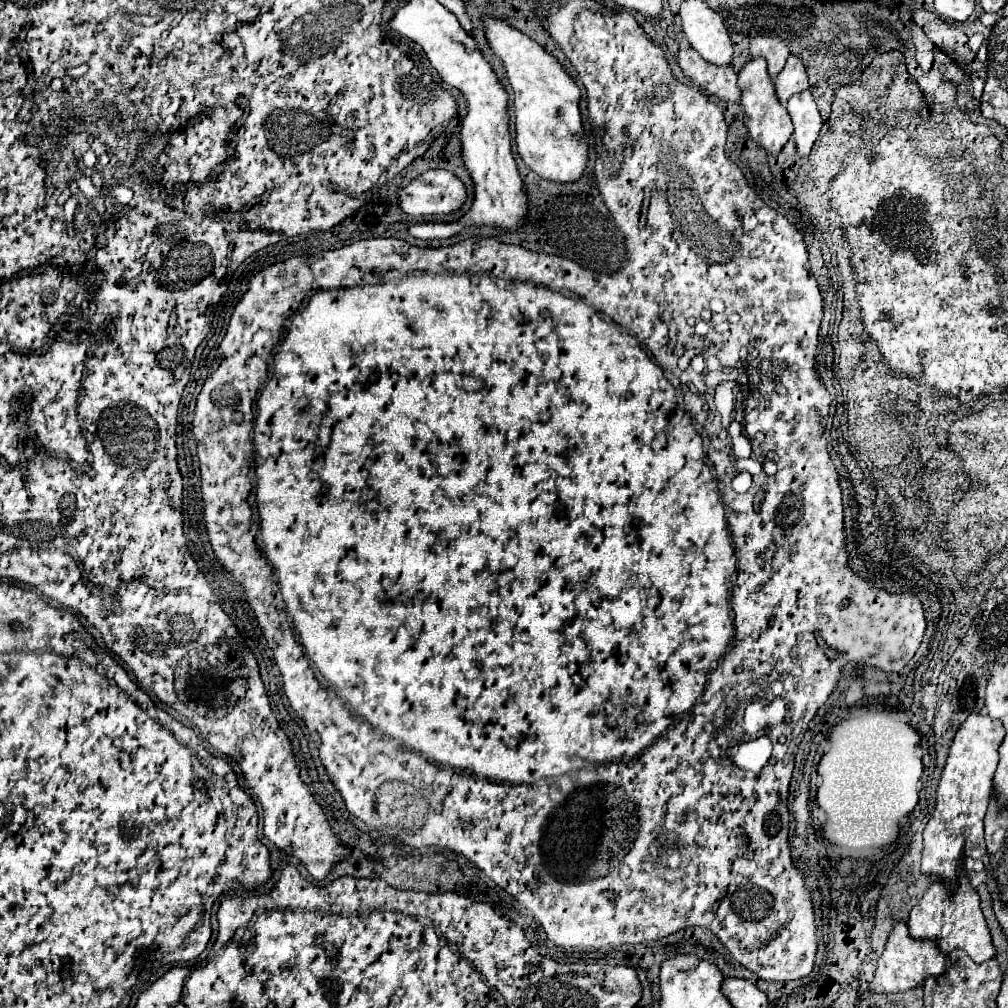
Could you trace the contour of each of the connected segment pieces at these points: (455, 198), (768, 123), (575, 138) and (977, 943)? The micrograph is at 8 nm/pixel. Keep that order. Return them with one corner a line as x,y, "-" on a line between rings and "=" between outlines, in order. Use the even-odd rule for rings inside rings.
428,170
400,192
400,206
408,216
446,216
466,202
466,186
448,170
=
752,58
744,64
744,68
738,74
738,88
742,90
740,104
746,112
746,128
752,136
752,140
762,146
770,154
778,154
788,138
792,136
792,120
788,116
788,110
780,104
780,100
774,94
774,80
766,72
766,60
764,58
=
484,18
492,52
504,62
508,82
516,96
516,150
540,178
558,184
578,182
588,164
588,136
580,116
580,88
540,44
506,22
=
966,874
960,876
958,888
954,892
950,892
944,882
934,882
924,892
920,902
912,908
910,918
908,918
908,926
910,926
910,936
922,938
922,940
932,938
938,942
940,950
946,954
954,948
960,948
974,962
984,962
996,954
986,920
984,920
982,910
980,910
980,896
978,896
976,888
970,884

